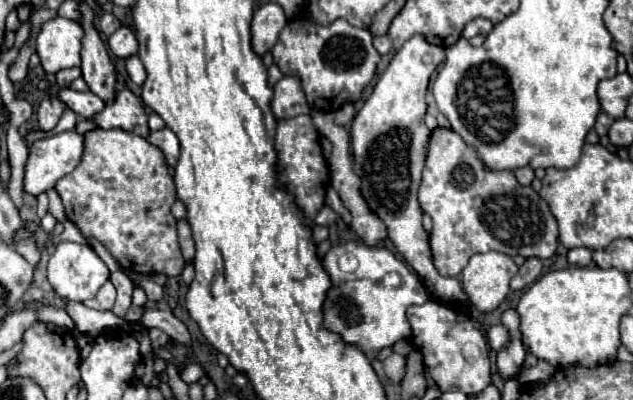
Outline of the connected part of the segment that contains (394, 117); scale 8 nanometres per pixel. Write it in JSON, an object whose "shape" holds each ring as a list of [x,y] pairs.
{"shape":[[[413,35],[405,41],[381,73],[381,79],[377,79],[369,99],[355,115],[351,123],[351,147],[355,157],[355,173],[363,181],[361,193],[365,195],[369,207],[373,207],[373,211],[377,211],[377,215],[385,221],[389,239],[397,251],[417,271],[433,299],[443,303],[465,303],[467,295],[461,291],[459,281],[455,277],[439,275],[433,265],[429,235],[421,225],[423,211],[417,201],[417,189],[431,137],[431,131],[425,125],[425,95],[429,77],[443,59],[445,49],[431,45],[423,35]]]}

